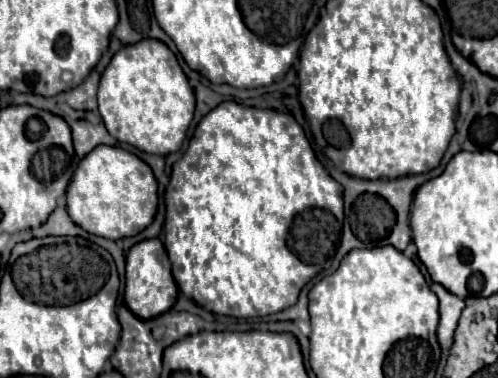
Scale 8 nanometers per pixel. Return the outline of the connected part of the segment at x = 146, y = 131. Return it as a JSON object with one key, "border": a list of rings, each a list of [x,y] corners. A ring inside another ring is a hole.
{"border":[[[145,38],[123,46],[111,58],[99,82],[99,112],[109,134],[149,154],[169,154],[183,146],[193,120],[195,96],[175,54],[161,42]]]}

